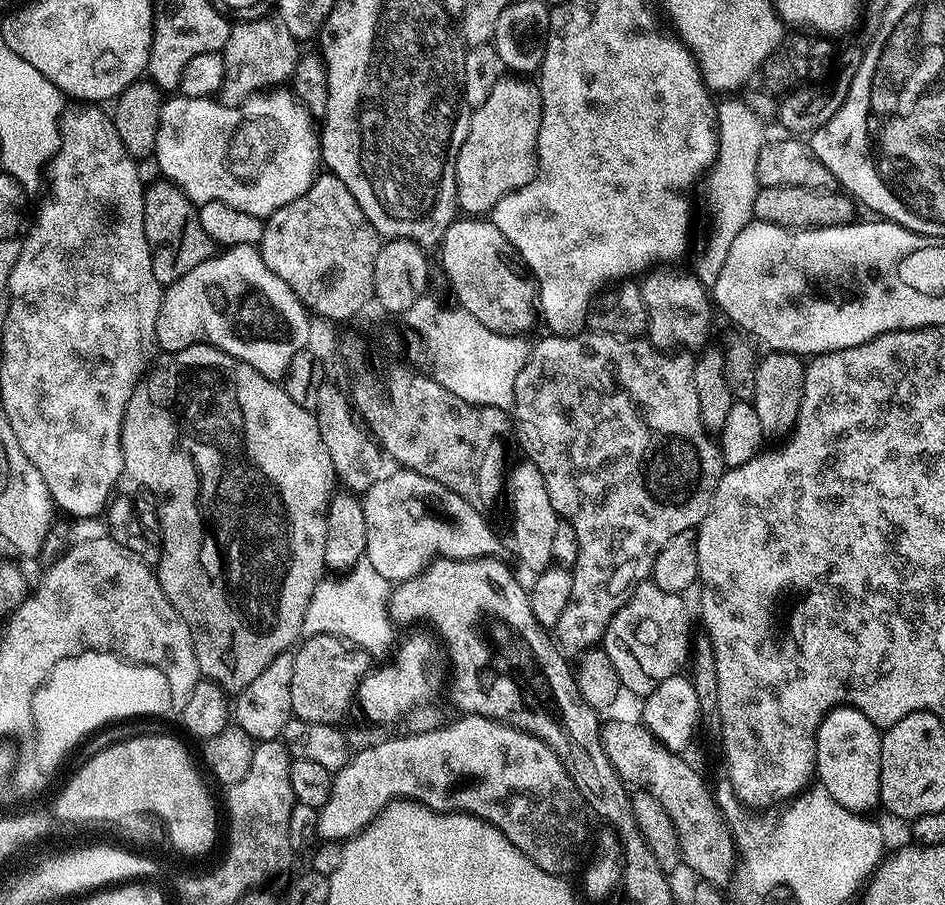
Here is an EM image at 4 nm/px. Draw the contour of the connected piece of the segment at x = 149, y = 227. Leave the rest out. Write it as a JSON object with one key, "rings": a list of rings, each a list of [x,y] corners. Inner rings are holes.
{"rings":[[[157,179],[157,184],[149,183],[144,190],[144,229],[148,245],[152,247],[154,278],[162,286],[178,282],[184,274],[190,274],[194,266],[202,266],[215,256],[218,245],[202,230],[200,210],[192,199],[172,181]]]}

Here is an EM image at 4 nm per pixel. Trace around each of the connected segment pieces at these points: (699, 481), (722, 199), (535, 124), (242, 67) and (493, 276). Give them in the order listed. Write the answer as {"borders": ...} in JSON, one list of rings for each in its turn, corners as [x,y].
{"borders":[[[[585,330],[578,336],[545,335],[545,340],[531,345],[528,360],[518,370],[518,382],[514,382],[514,402],[510,409],[514,417],[514,436],[520,439],[523,455],[538,466],[542,478],[546,482],[546,494],[550,494],[550,503],[554,505],[557,517],[563,523],[574,528],[577,535],[577,562],[570,569],[572,585],[570,586],[570,602],[566,602],[566,610],[562,610],[562,618],[558,618],[554,629],[554,640],[565,653],[579,654],[595,648],[603,641],[604,631],[608,628],[610,618],[627,602],[633,590],[645,583],[652,575],[654,558],[674,534],[682,534],[689,530],[699,529],[700,523],[712,509],[712,499],[716,493],[718,482],[726,471],[726,465],[720,445],[710,437],[709,429],[702,420],[702,410],[698,404],[698,389],[694,386],[693,353],[688,350],[665,350],[657,348],[647,338],[635,336],[611,336],[605,332]]],[[[723,97],[716,106],[715,123],[717,125],[716,157],[706,176],[706,200],[710,212],[710,228],[704,242],[704,249],[696,258],[694,271],[705,287],[710,288],[717,282],[723,263],[730,252],[730,247],[738,238],[738,233],[755,219],[753,214],[754,198],[759,192],[757,182],[758,155],[766,143],[763,117],[760,117],[742,98]]],[[[501,78],[494,86],[494,90],[490,90],[490,98],[486,98],[486,102],[482,102],[482,106],[478,106],[473,111],[468,133],[462,142],[462,146],[458,150],[458,158],[456,159],[456,203],[461,213],[491,213],[492,207],[494,207],[499,200],[506,198],[511,192],[516,192],[522,186],[526,186],[534,177],[536,177],[536,170],[540,167],[540,159],[538,158],[538,134],[540,133],[540,127],[542,126],[542,98],[540,97],[539,87],[537,87],[535,83],[527,84],[524,80],[527,79]]],[[[264,18],[259,22],[236,22],[232,24],[232,33],[226,42],[224,51],[224,87],[218,96],[223,103],[239,106],[245,100],[275,89],[283,82],[291,81],[296,74],[296,63],[302,55],[301,45],[295,36],[286,30],[286,26],[276,18]]],[[[457,218],[438,245],[444,276],[456,295],[455,303],[465,308],[482,326],[503,336],[528,334],[538,324],[536,286],[516,255],[514,246],[488,218]]]]}

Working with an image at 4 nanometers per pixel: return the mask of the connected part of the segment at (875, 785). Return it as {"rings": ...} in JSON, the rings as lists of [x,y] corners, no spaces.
{"rings":[[[837,706],[825,716],[824,721],[816,731],[816,767],[815,775],[820,776],[819,783],[842,806],[852,812],[867,813],[867,808],[876,808],[880,802],[880,737],[881,729],[876,728],[862,714],[859,708]]]}

